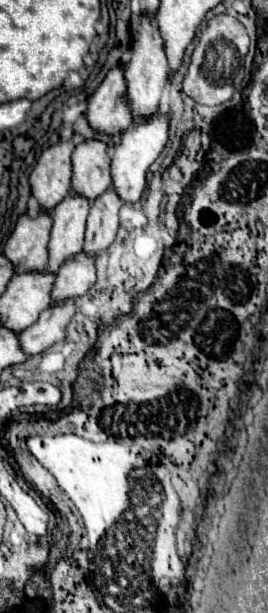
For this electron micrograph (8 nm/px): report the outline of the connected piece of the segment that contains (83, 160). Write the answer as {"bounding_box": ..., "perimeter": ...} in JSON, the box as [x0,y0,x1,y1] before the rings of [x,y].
{"bounding_box":[72,141,112,201],"perimeter":[[[102,141],[78,143],[72,151],[72,193],[96,201],[112,183],[108,167],[108,147]]]}

